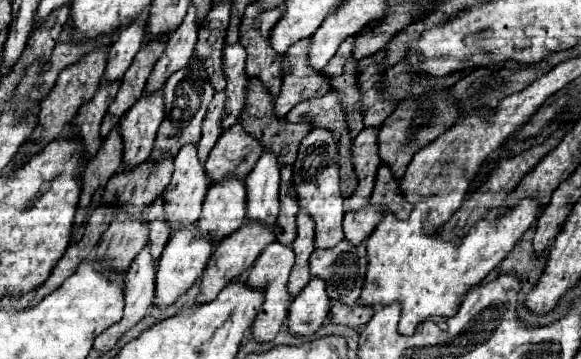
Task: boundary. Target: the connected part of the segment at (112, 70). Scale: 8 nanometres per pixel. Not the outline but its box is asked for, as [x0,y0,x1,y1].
[102,18,144,82]

